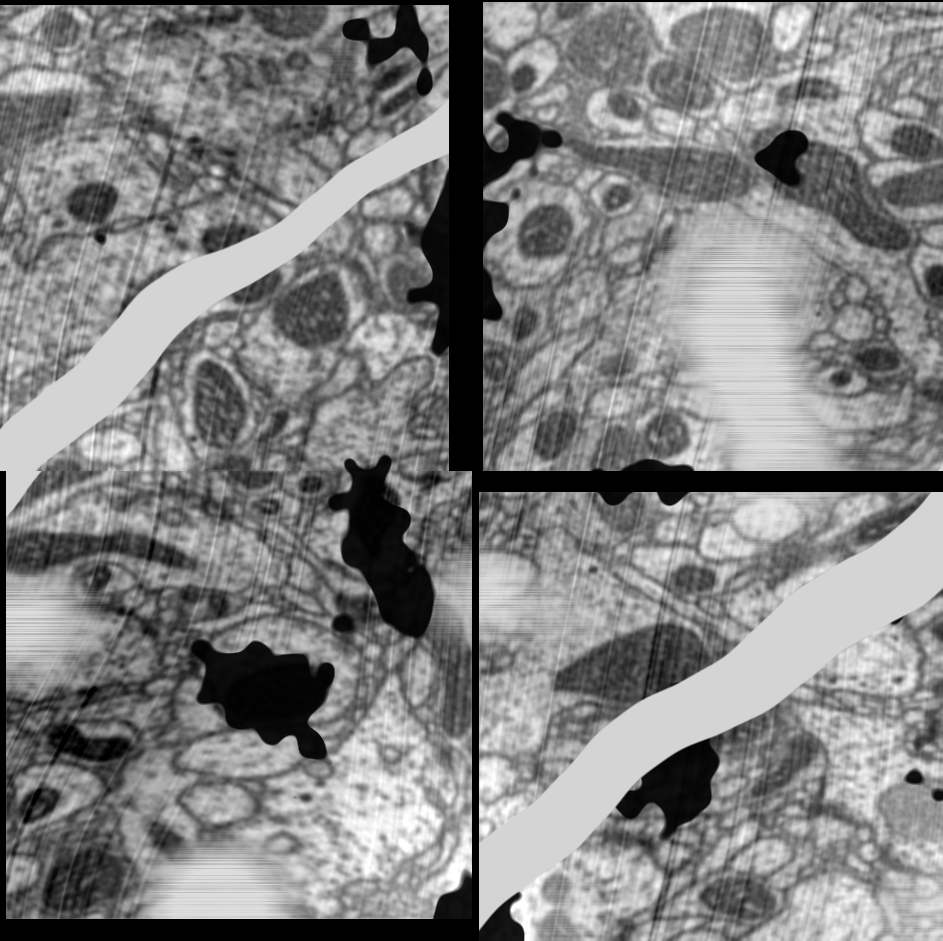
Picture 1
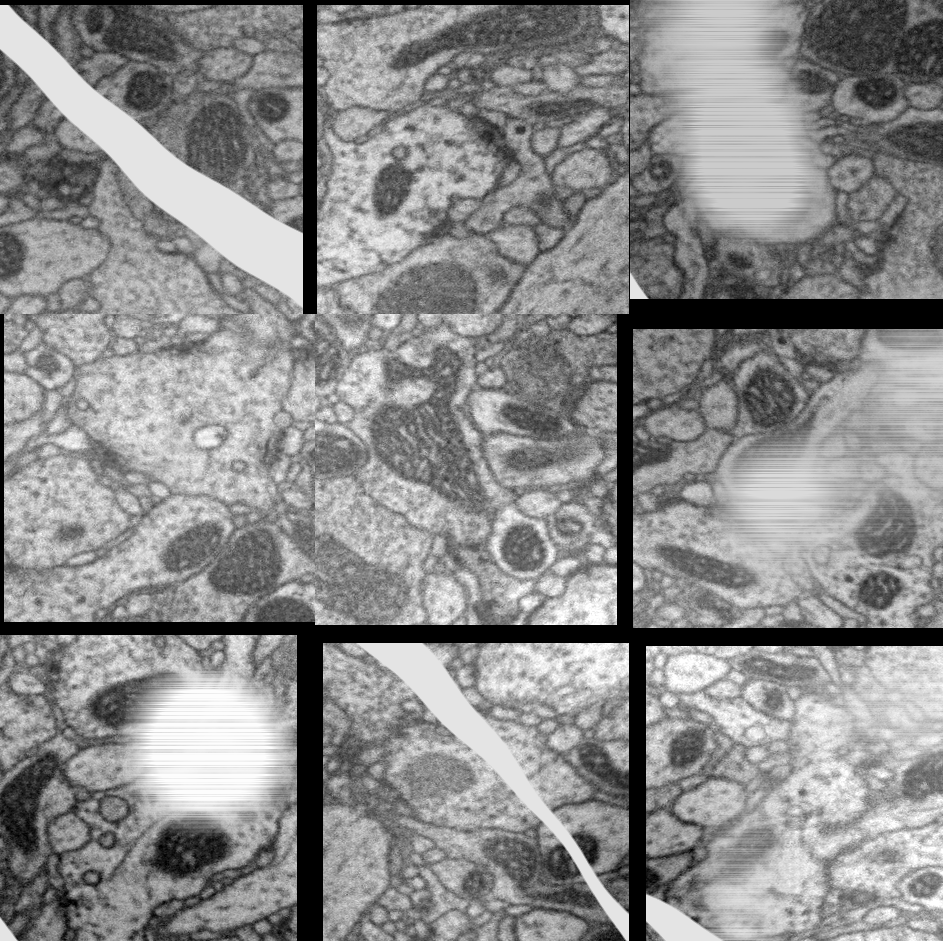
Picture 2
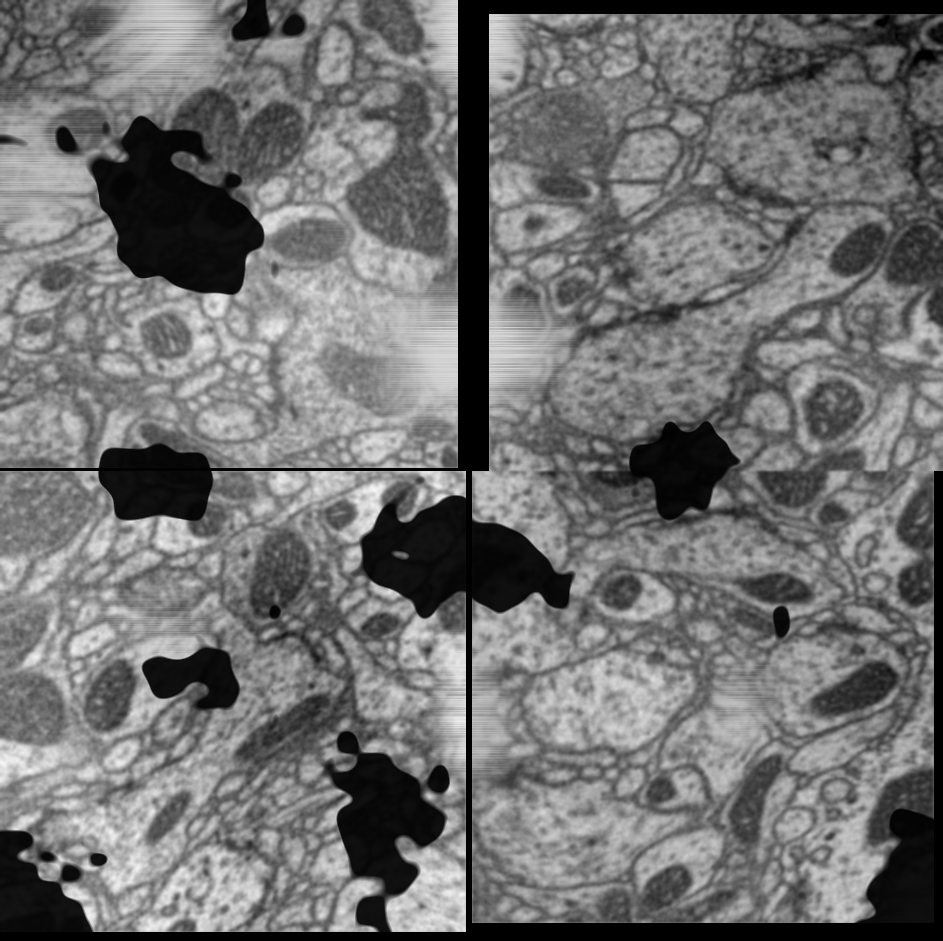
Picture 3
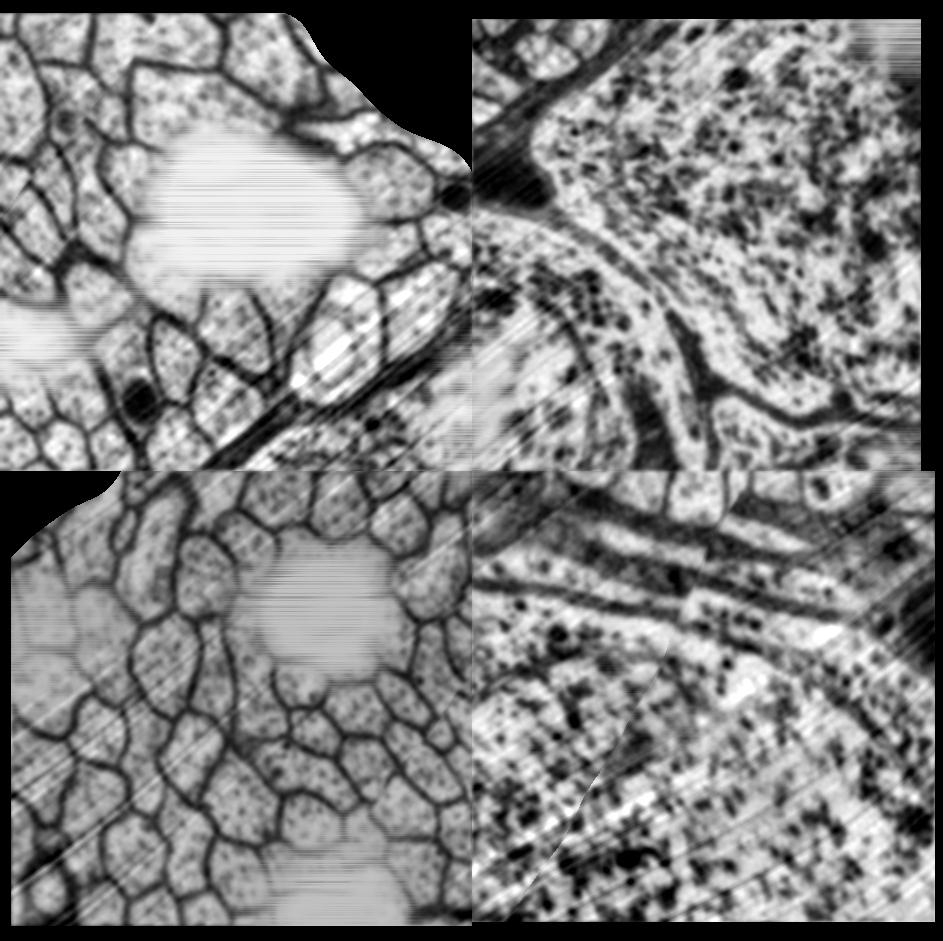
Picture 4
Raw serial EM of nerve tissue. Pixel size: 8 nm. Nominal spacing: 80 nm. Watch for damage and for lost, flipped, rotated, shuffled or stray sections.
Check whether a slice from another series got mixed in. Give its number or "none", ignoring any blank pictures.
4

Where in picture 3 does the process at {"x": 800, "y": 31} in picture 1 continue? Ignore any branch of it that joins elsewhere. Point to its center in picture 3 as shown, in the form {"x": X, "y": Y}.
{"x": 334, "y": 52}

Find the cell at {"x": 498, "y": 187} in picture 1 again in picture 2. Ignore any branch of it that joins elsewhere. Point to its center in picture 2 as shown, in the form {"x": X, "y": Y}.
{"x": 810, "y": 89}

